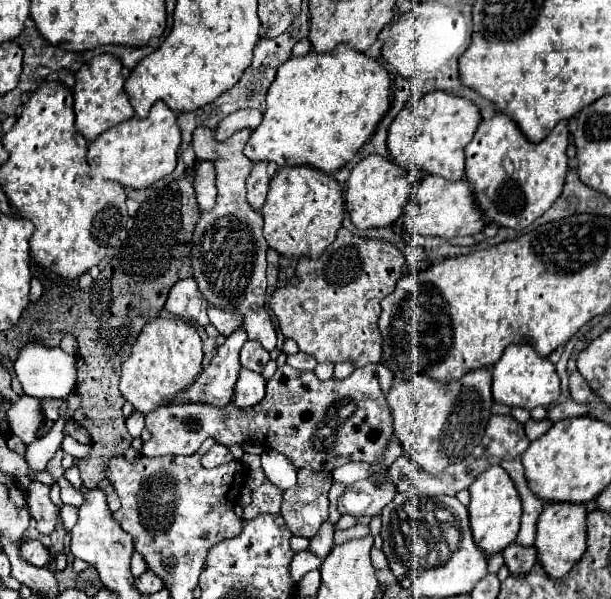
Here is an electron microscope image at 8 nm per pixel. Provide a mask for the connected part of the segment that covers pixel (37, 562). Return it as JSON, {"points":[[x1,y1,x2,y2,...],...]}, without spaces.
{"points":[[23,541,23,559,27,559,35,567,47,567,51,553,41,541]]}

